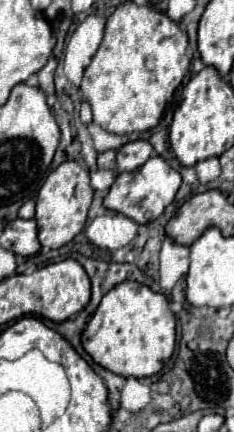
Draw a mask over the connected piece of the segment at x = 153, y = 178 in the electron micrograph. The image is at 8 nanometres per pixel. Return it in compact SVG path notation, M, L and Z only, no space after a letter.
M150 157L140 169L132 171L132 173L120 173L108 193L108 197L104 199L104 205L112 211L118 211L130 219L134 219L136 223L144 225L150 223L154 219L158 219L164 209L174 201L178 189L180 189L182 177L180 173L176 173L162 157Z

